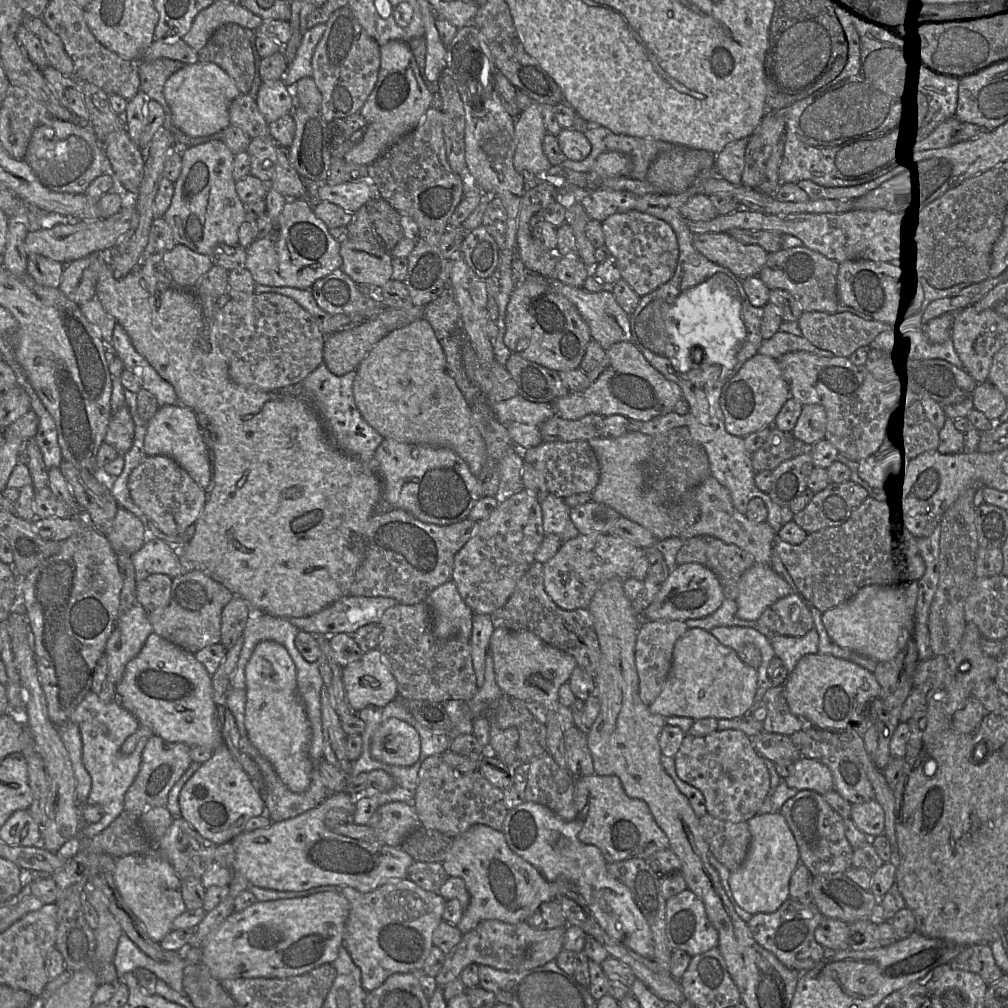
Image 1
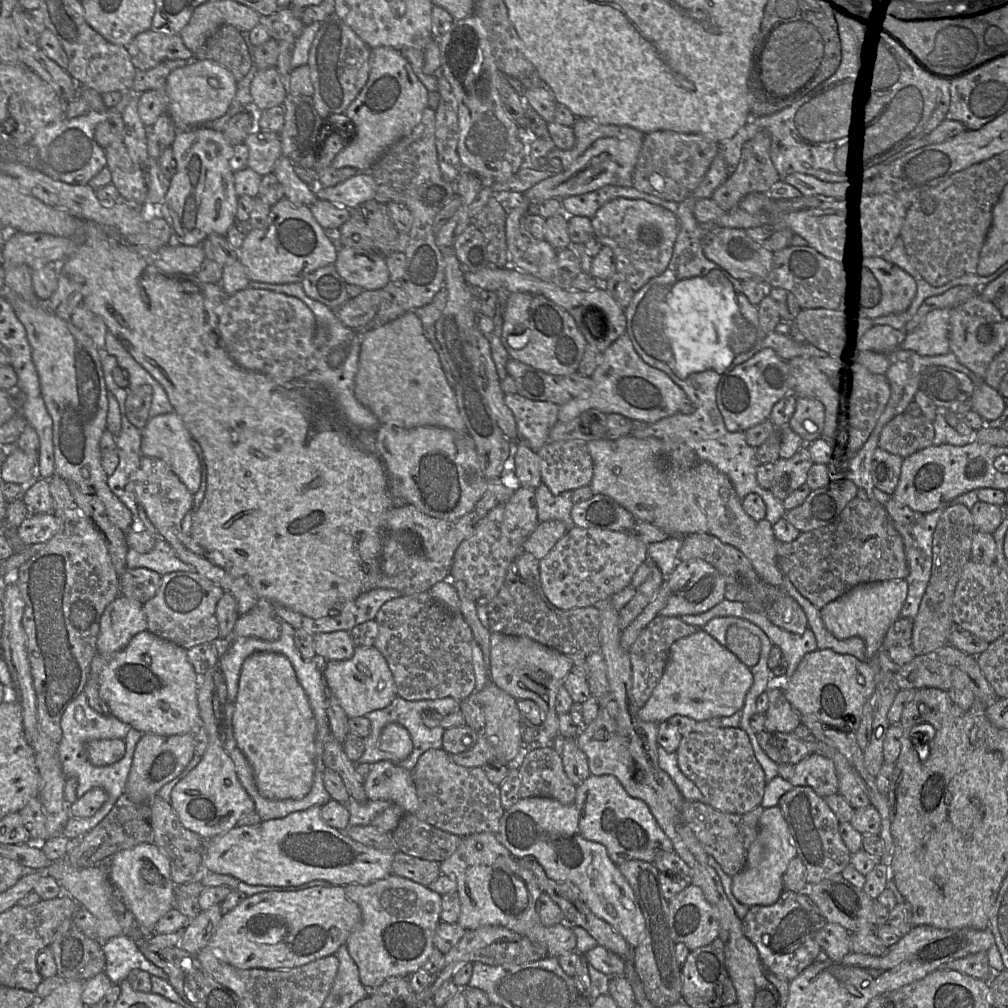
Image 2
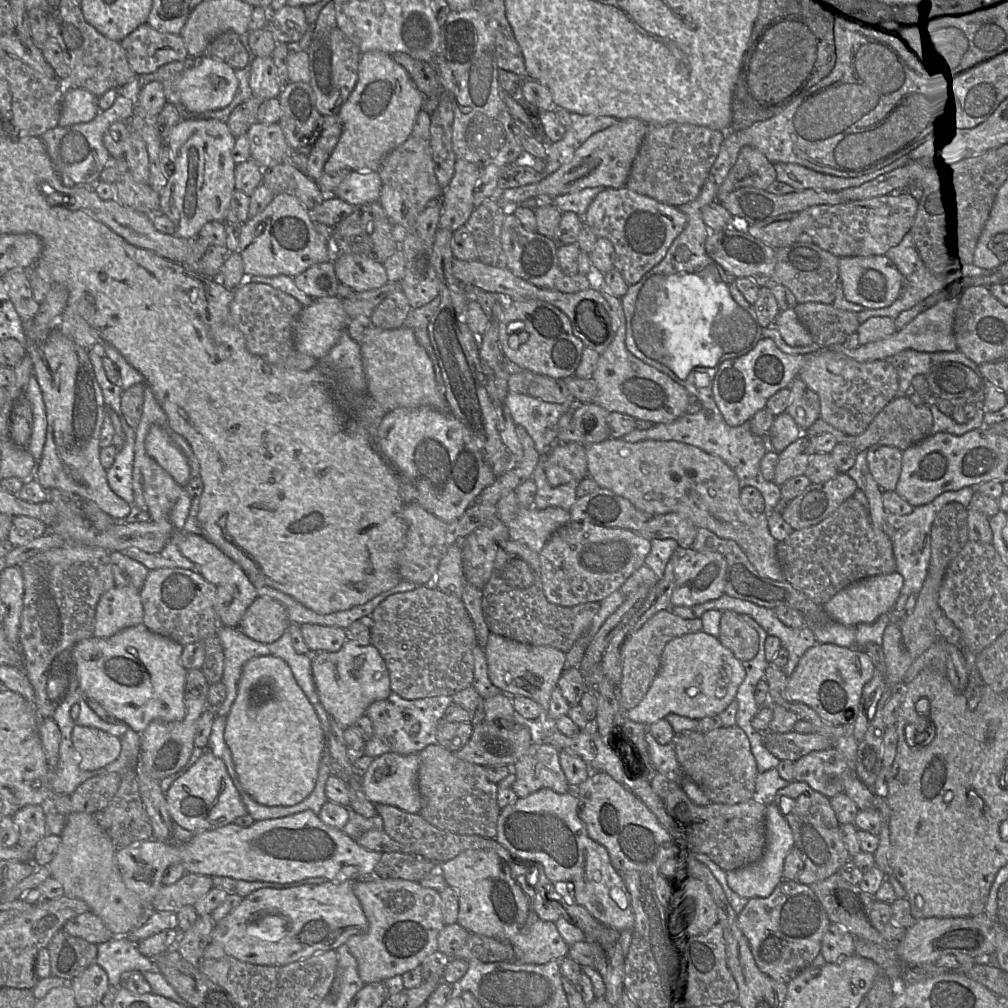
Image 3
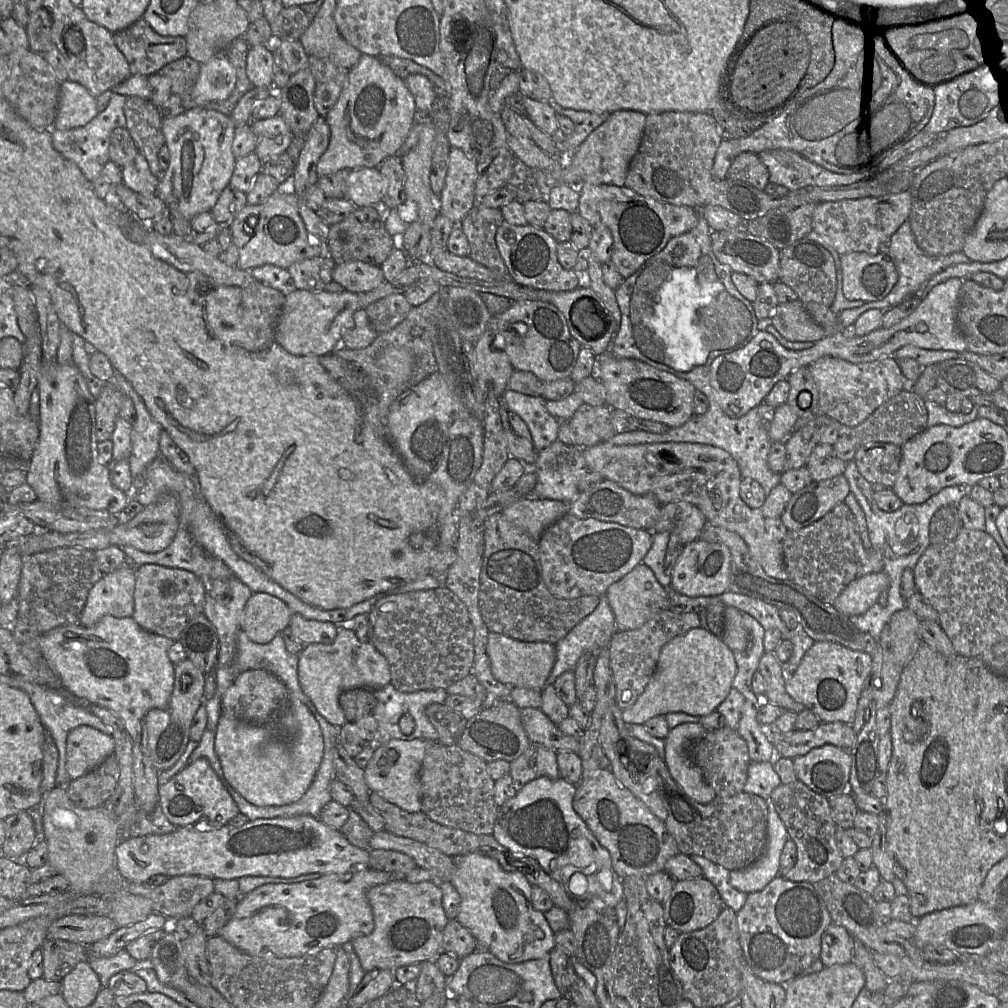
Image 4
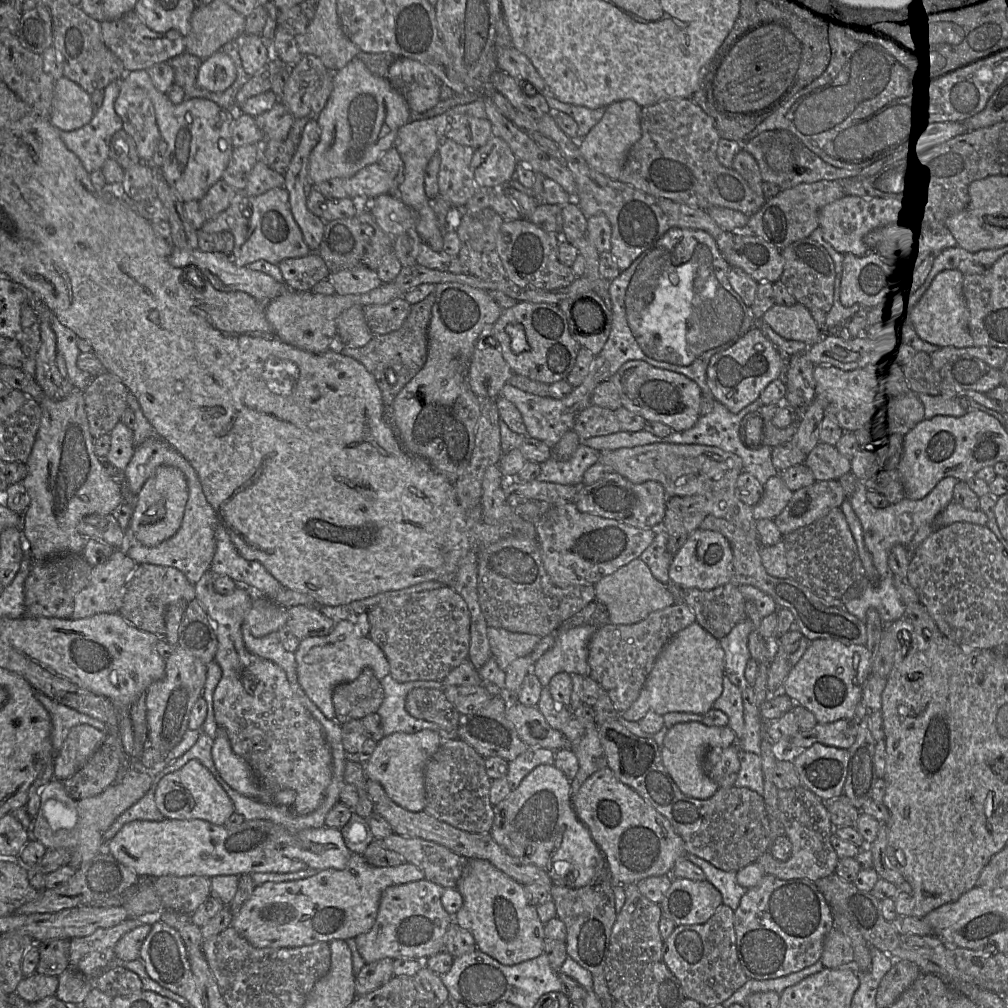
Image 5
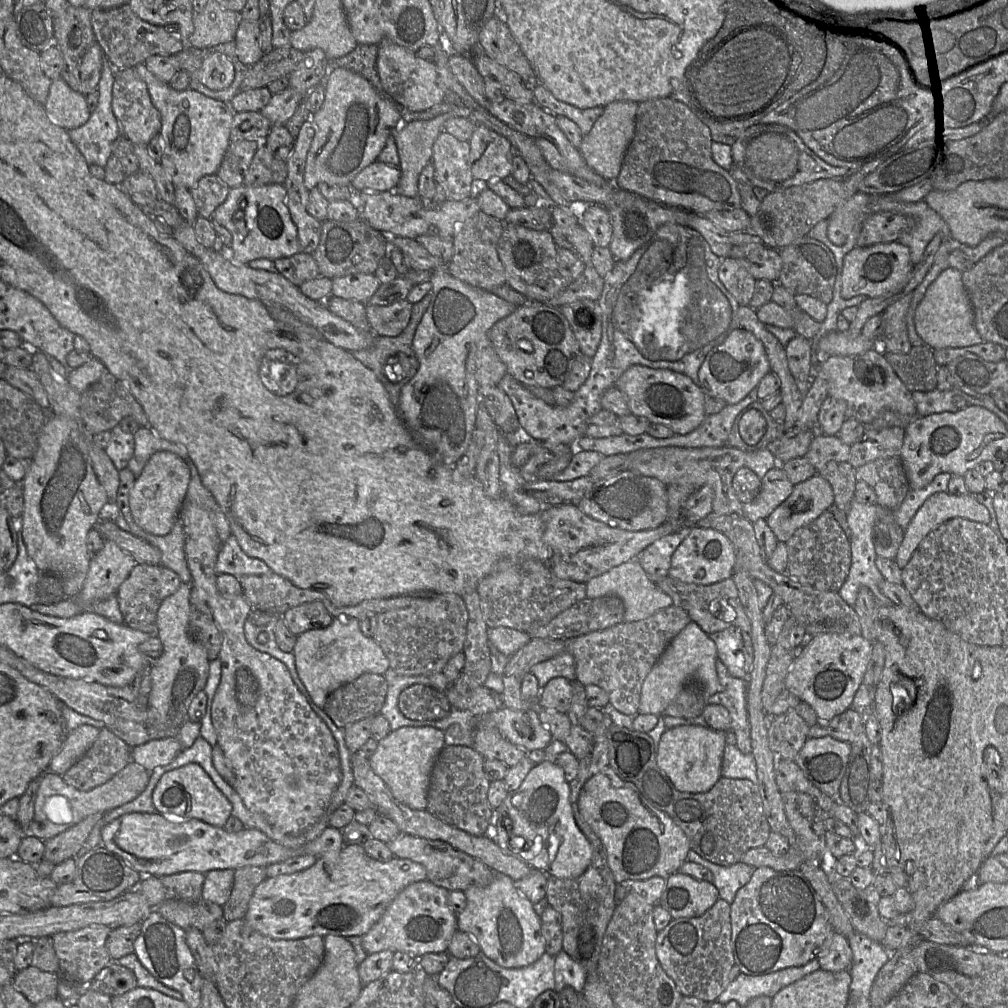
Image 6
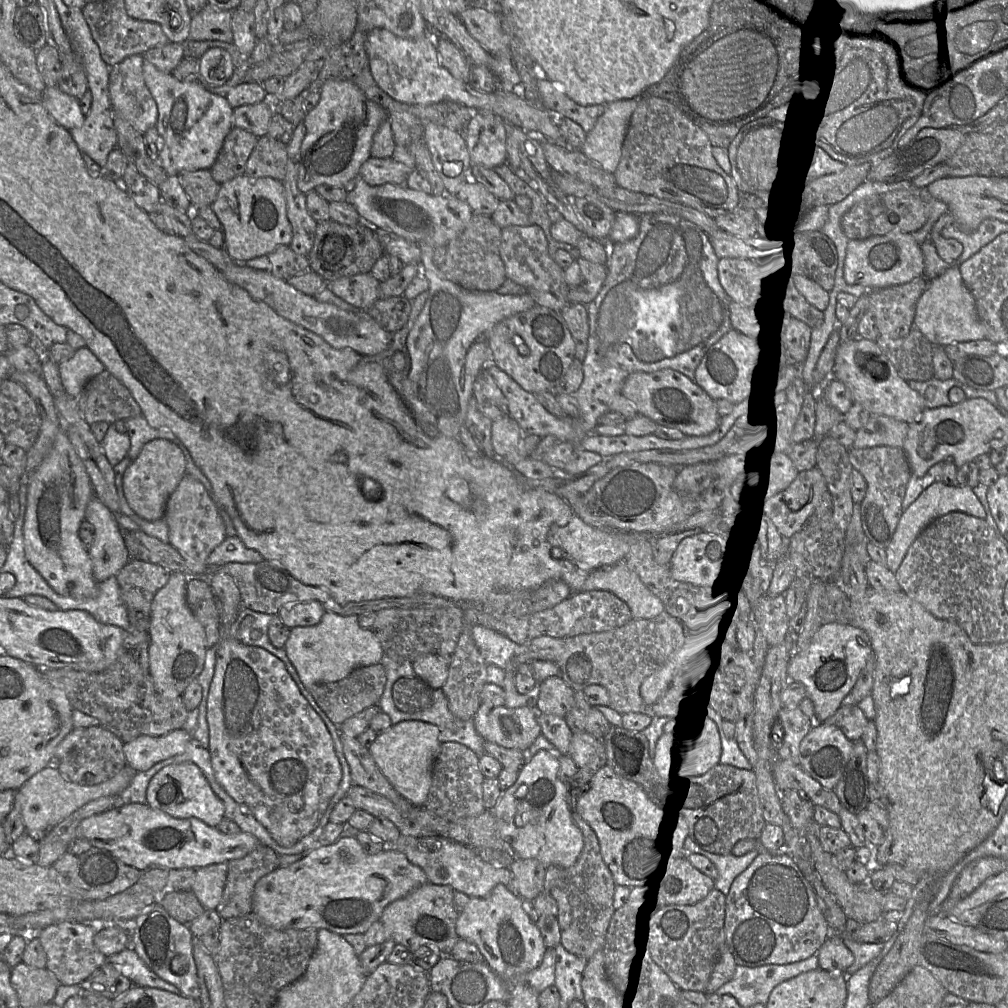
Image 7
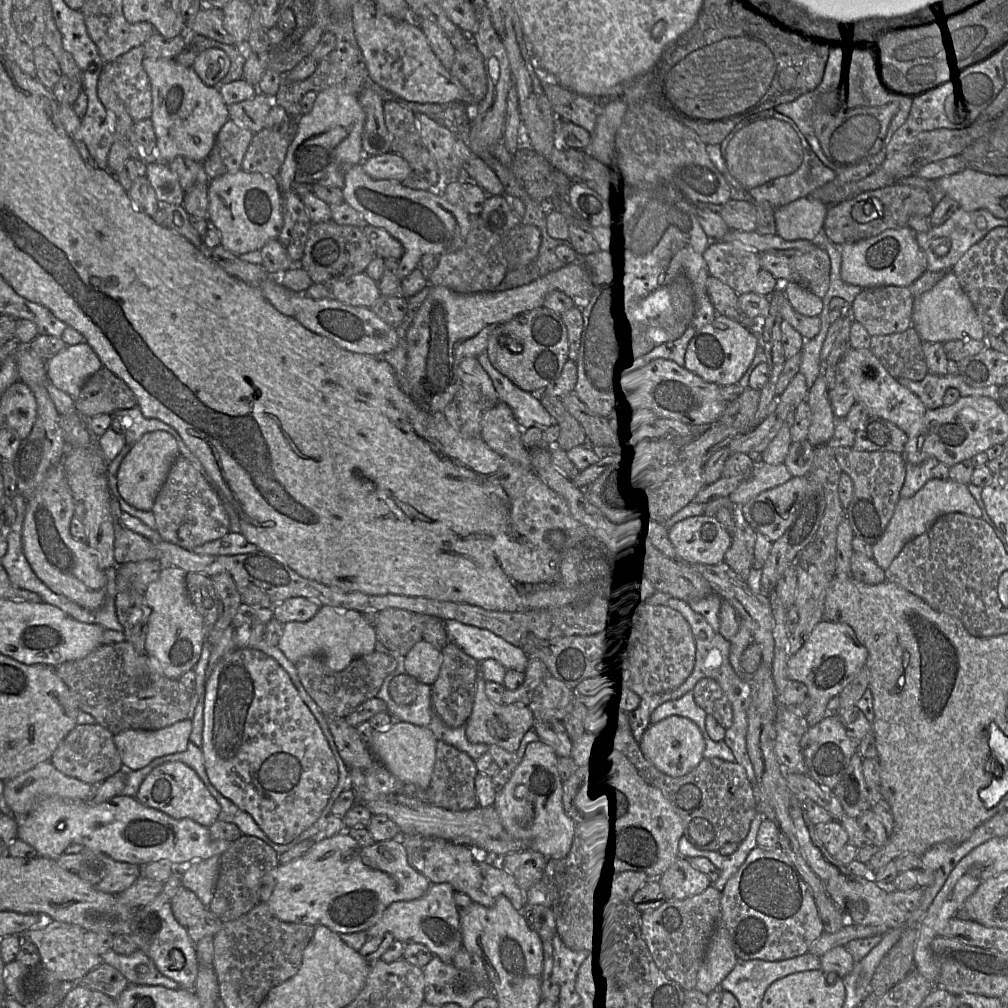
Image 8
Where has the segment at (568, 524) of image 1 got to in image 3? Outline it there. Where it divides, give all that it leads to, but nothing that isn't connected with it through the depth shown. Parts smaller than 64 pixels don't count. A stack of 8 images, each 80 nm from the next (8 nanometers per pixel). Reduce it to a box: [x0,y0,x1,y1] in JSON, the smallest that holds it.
[532,455,578,511]

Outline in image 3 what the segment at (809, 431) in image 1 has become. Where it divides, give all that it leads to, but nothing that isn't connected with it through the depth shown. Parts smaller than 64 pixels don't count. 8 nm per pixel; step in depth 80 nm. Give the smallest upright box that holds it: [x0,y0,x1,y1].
[786,377,821,432]

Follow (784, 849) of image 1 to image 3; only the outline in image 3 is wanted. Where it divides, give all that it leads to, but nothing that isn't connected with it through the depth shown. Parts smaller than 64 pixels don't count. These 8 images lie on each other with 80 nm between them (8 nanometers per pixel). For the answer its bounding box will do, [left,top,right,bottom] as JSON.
[727,803,794,899]

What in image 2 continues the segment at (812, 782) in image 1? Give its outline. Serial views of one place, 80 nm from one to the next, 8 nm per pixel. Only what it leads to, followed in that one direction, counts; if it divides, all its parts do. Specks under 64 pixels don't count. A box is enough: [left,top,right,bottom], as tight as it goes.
[788,753,839,798]

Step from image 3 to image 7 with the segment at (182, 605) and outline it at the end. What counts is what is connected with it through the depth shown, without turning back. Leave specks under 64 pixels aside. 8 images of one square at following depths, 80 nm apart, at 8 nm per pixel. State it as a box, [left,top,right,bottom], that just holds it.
[116,560,171,617]

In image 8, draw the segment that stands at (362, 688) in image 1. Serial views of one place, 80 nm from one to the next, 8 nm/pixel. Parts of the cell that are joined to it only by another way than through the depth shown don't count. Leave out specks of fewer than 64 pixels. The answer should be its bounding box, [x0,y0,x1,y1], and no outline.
[277,606,377,672]

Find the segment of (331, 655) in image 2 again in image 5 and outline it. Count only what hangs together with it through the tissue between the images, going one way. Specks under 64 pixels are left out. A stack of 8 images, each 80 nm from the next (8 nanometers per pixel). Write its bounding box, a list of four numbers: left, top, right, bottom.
[286,605,335,640]

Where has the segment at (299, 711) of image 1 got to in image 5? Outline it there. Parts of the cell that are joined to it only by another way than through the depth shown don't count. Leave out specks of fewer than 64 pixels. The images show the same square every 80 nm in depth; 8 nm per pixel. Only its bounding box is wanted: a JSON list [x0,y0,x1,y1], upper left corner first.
[212,727,294,806]

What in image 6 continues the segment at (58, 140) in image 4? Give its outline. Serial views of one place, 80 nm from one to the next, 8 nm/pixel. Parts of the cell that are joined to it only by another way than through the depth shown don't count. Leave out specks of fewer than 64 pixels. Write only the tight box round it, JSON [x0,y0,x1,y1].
[67,59,120,166]

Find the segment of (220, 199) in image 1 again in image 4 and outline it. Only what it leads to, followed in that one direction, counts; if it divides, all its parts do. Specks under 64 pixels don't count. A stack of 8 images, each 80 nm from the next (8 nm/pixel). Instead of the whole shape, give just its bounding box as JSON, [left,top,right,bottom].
[157,107,236,220]

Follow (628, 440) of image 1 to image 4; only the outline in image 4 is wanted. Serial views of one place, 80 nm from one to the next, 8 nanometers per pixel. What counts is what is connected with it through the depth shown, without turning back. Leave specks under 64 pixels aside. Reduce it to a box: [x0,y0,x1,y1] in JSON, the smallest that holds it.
[581,441,788,579]

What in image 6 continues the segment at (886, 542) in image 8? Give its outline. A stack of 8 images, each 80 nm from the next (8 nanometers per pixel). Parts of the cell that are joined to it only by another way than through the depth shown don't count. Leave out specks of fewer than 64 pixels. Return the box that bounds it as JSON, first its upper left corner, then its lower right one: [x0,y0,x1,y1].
[894,491,990,569]

